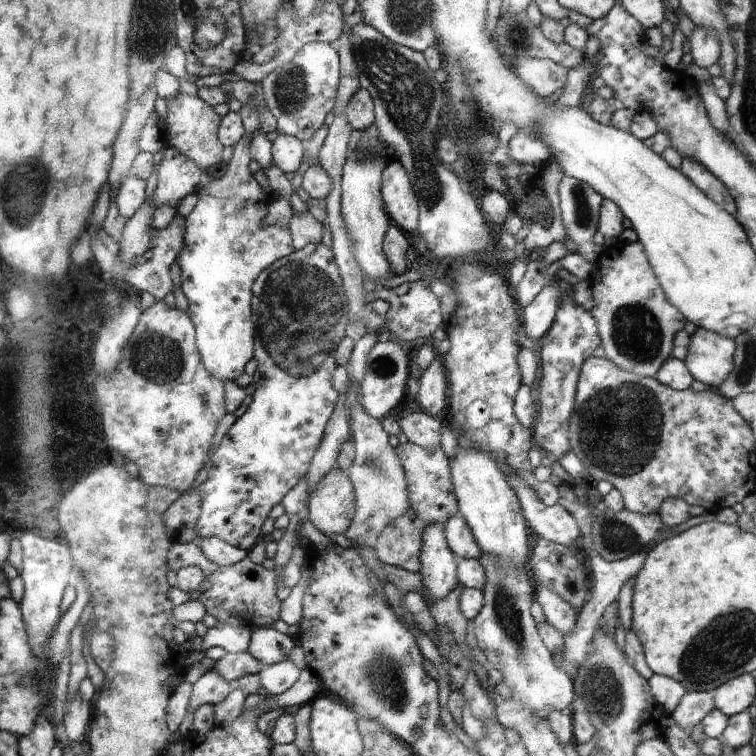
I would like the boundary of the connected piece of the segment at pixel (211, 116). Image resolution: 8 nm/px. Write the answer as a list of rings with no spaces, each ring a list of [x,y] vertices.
[[[184,93],[169,105],[167,133],[170,147],[177,149],[183,156],[192,159],[204,172],[223,161],[223,148],[217,133],[221,117],[199,96]]]

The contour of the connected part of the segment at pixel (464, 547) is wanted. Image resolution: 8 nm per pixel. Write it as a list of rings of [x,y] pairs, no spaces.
[[[458,513],[452,516],[444,525],[446,544],[453,550],[454,556],[459,560],[466,558],[478,559],[482,550],[474,540],[474,534],[470,532],[466,520]]]

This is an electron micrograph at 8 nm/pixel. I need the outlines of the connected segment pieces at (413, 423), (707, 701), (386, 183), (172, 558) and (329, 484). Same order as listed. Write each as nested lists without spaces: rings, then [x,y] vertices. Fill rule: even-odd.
[[[399,408],[394,413],[397,423],[404,436],[412,444],[420,448],[434,448],[440,444],[440,434],[442,434],[442,423],[435,420],[432,416],[424,414],[422,410],[412,412],[412,414],[398,415]]]
[[[686,691],[671,716],[676,720],[676,724],[689,735],[692,728],[714,709],[714,696],[710,692]]]
[[[397,160],[391,161],[381,173],[381,196],[390,219],[403,233],[417,230],[420,202],[410,185],[408,173]]]
[[[201,542],[174,543],[170,548],[169,562],[170,570],[179,572],[182,568],[199,567],[205,575],[205,579],[210,583],[210,588],[200,598],[206,606],[206,613],[213,616],[218,623],[237,626],[243,624],[250,629],[258,627],[270,627],[280,619],[281,601],[277,596],[277,588],[281,581],[287,580],[290,586],[294,586],[301,573],[300,568],[304,566],[307,553],[298,545],[295,547],[288,563],[282,568],[266,570],[262,565],[251,562],[247,556],[237,564],[219,568],[211,565],[206,559],[205,551]]]
[[[334,468],[328,472],[311,496],[309,520],[322,534],[343,534],[349,531],[356,515],[356,490],[350,472]]]

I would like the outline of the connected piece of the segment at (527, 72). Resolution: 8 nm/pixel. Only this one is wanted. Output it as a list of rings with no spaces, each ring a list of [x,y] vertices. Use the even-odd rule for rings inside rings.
[[[521,57],[515,60],[515,68],[517,76],[542,97],[564,88],[568,80],[568,71],[550,58]]]

